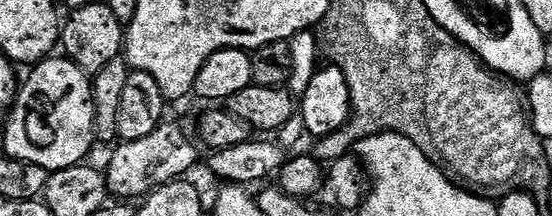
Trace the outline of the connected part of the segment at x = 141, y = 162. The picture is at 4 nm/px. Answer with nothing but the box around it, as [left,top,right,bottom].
[104,123,200,199]

